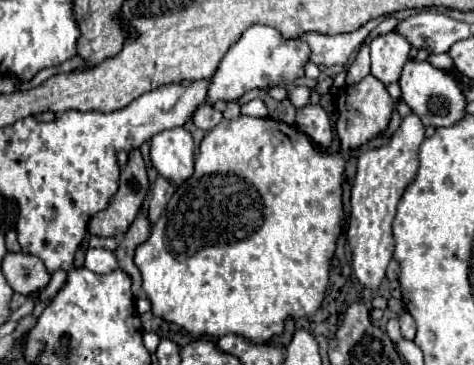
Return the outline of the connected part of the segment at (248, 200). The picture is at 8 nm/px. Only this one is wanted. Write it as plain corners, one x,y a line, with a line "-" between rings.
239,116
235,120
223,120
213,130
205,134
195,158
195,172
185,180
173,194
167,204
167,210
153,224
151,236
147,242
139,244
135,250
135,264
143,276
143,292
151,300
151,312
161,316
167,322
173,322
185,328
191,336
209,334
221,338
225,334
239,334
249,342
269,342
271,336
283,332
283,322
287,316
313,316
323,302
327,284
329,284
329,266
335,254
335,244
341,234
341,224
345,218
343,212
343,172
345,158
339,152
329,152
315,146
303,132
295,130
285,122
275,122
271,118
253,118

